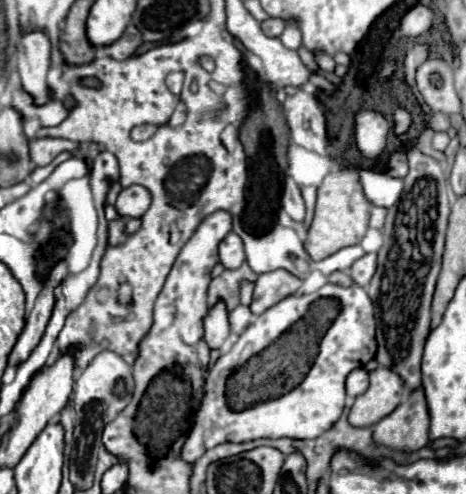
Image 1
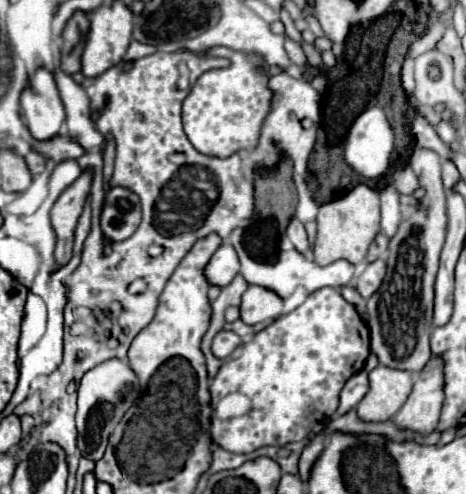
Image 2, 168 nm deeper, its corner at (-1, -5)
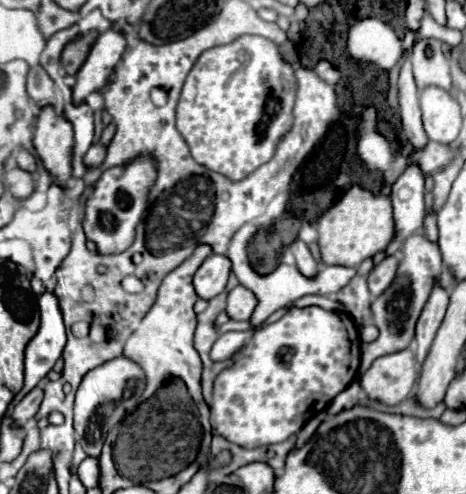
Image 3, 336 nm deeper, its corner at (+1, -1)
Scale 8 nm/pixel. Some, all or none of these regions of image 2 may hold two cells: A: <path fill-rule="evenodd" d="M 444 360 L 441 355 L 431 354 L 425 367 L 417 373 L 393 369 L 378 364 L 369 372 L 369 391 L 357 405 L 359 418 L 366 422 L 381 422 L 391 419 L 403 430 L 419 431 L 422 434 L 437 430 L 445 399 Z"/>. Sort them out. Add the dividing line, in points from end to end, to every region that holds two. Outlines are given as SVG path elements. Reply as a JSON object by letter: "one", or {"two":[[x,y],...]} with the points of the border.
{"A":{"two":[[414,373],[411,390],[392,419]]}}

